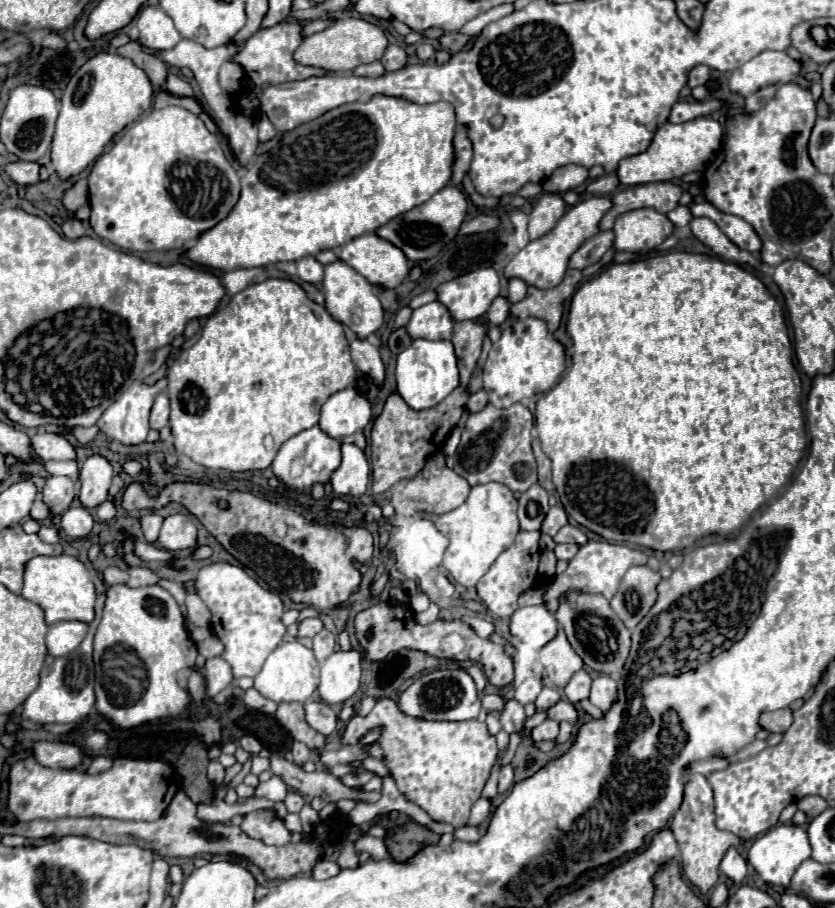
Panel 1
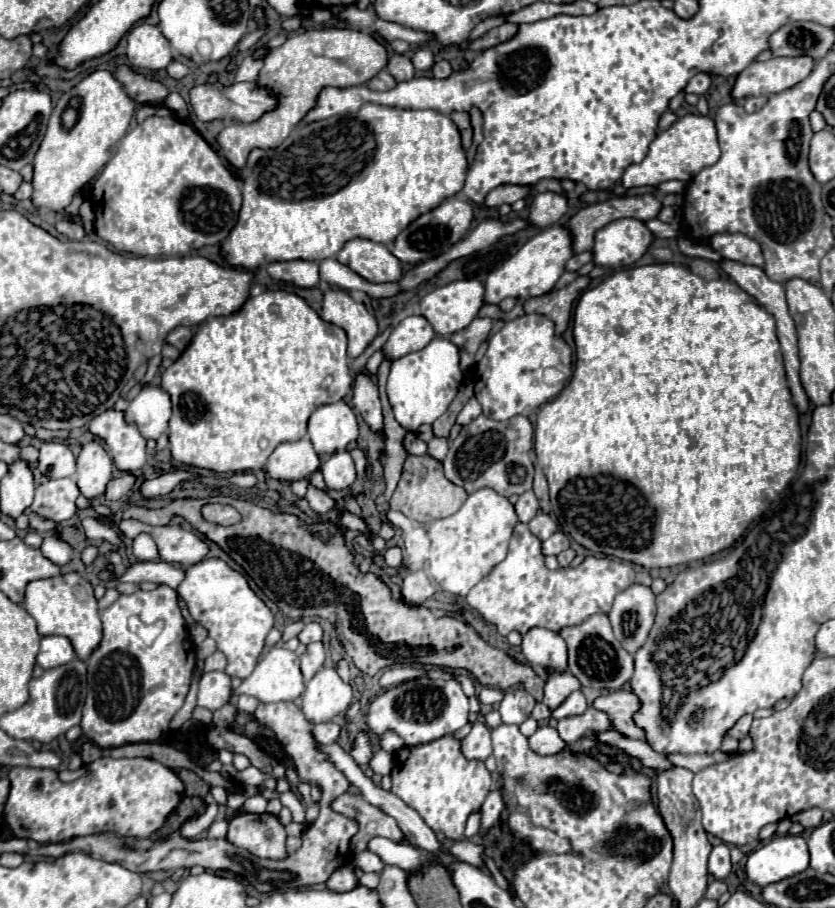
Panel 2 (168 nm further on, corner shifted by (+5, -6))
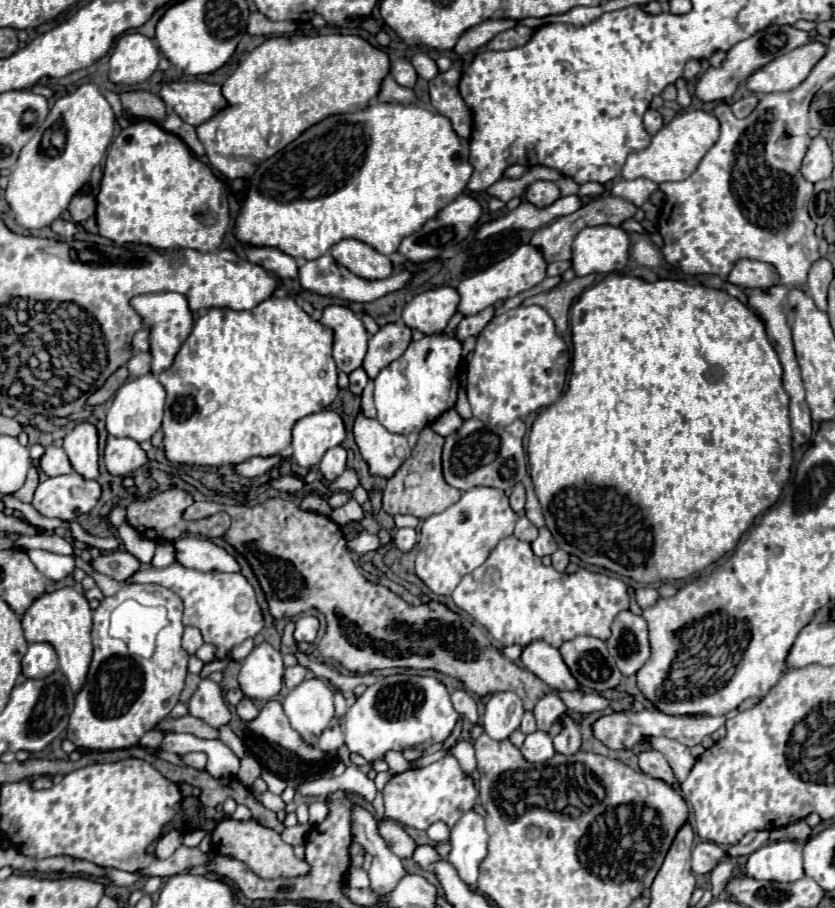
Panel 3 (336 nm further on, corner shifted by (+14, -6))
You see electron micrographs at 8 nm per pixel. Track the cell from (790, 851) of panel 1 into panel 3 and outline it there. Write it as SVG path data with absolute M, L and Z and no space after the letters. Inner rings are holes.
M770 841L748 855L746 875L750 875L752 879L768 879L780 883L802 879L802 847L802 841Z

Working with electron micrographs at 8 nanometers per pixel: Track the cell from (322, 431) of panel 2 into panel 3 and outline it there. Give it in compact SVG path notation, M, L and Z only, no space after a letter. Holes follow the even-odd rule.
M318 411L296 421L292 431L292 457L300 467L318 465L330 447L344 441L346 429L338 413Z

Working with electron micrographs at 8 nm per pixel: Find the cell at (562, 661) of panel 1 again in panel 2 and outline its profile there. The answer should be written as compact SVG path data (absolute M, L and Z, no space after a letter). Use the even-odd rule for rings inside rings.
M549 671L549 681L545 683L543 703L553 711L577 689L581 689L581 685L579 685L579 681L569 671L567 673Z

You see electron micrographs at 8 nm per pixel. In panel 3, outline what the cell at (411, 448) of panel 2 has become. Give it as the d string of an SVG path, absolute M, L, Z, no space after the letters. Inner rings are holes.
M362 411L356 413L354 437L372 475L390 477L410 457L412 449L404 435L386 431L376 419L366 419Z

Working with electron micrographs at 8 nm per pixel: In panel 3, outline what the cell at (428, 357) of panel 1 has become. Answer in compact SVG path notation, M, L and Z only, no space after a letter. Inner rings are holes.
M442 333L412 341L404 355L392 361L374 379L374 403L378 409L378 421L390 431L408 435L412 431L422 431L444 411L452 409L460 389L458 365L462 361L462 345L456 337L446 337Z

